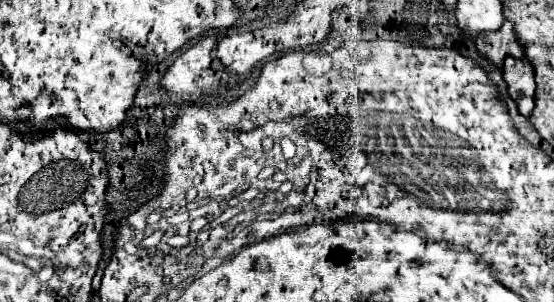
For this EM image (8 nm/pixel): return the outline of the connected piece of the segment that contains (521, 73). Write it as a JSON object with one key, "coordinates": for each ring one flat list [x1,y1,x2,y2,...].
{"coordinates":[[505,58,503,62,503,80,507,82,507,92,511,100,517,104,521,116,529,118,533,112,533,94,535,94,535,80,533,68,525,60]]}

